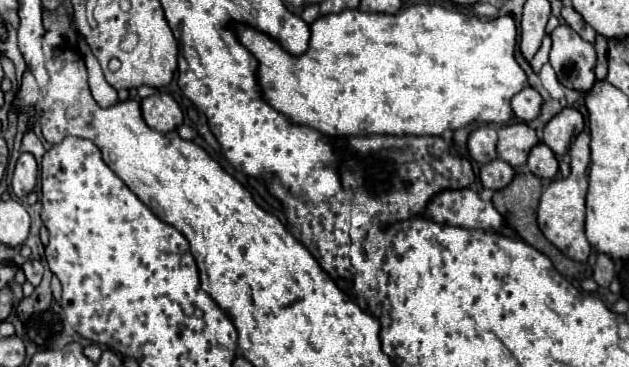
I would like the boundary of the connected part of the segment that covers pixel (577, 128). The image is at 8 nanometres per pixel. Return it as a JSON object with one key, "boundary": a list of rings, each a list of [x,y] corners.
{"boundary":[[[566,107],[556,117],[550,119],[550,123],[544,127],[544,143],[556,153],[564,155],[572,143],[572,139],[582,131],[584,117],[574,109]]]}

